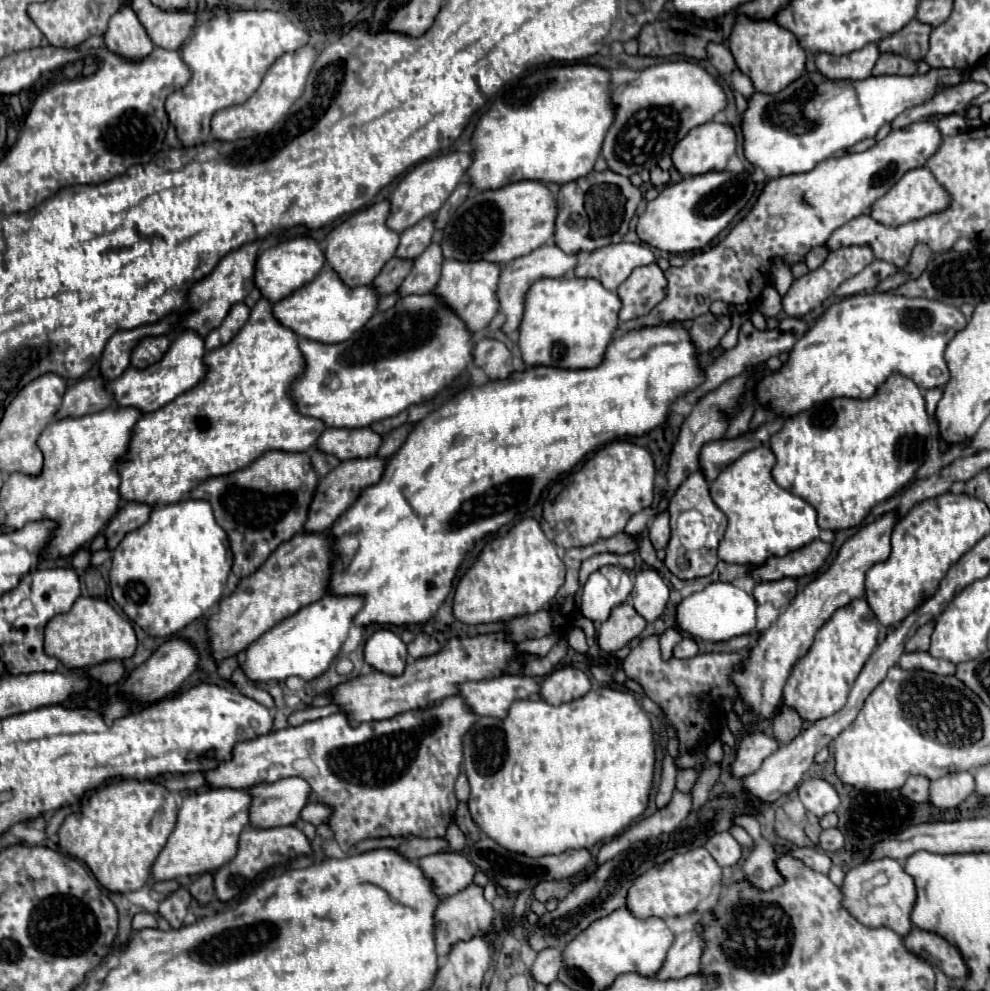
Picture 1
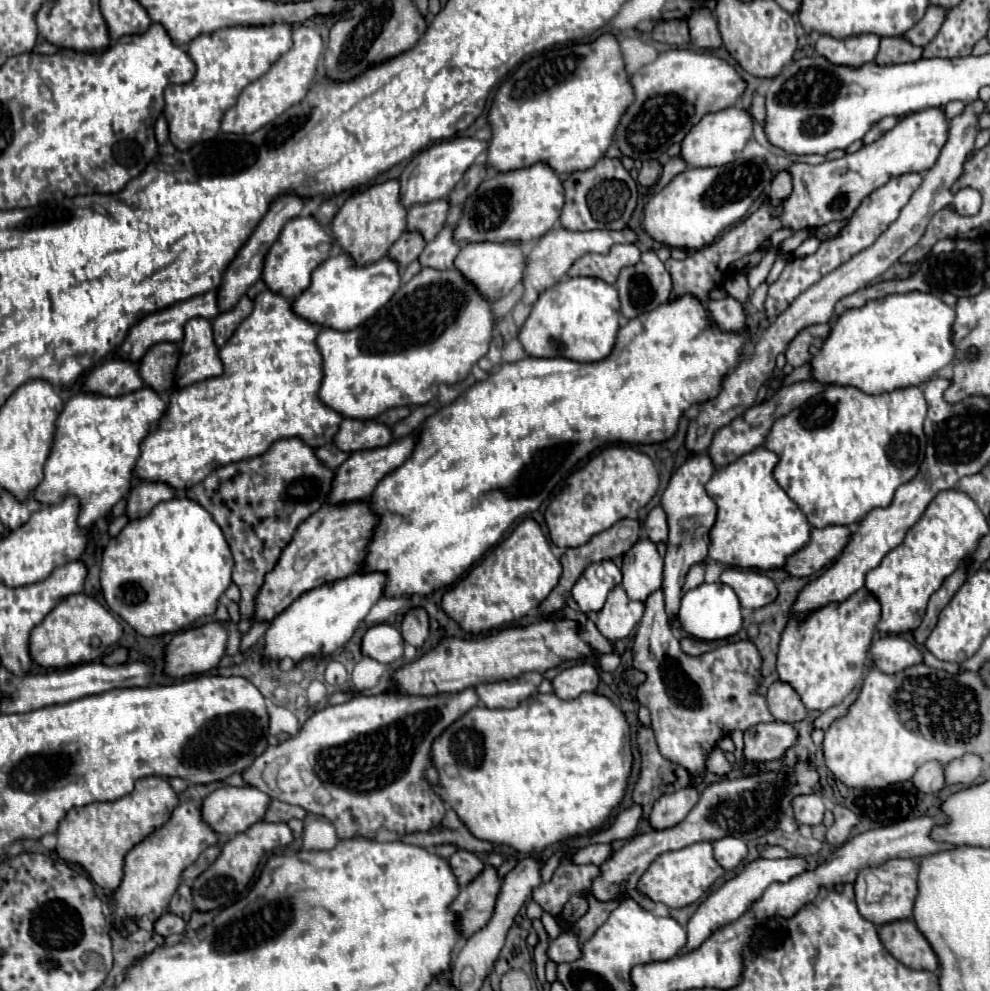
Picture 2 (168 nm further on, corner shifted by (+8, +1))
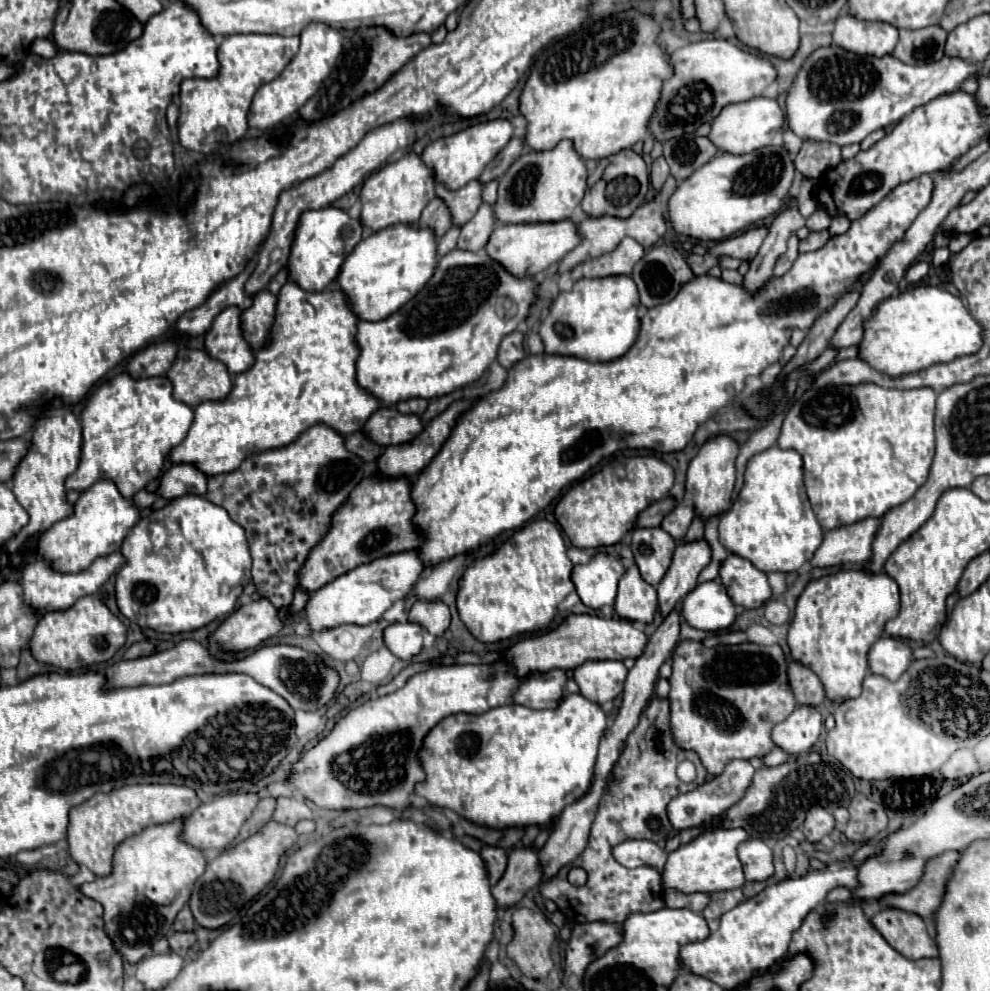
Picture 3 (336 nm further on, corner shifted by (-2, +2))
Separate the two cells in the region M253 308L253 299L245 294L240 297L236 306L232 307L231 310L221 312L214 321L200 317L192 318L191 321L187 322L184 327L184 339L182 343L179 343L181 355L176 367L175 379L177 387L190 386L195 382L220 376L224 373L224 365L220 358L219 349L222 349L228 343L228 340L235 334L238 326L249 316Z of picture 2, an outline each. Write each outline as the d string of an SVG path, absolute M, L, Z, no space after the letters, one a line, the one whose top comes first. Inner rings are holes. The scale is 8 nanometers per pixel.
M245 294L231 310L221 312L213 321L215 343L222 349L244 319L254 308L253 299Z
M192 318L184 327L184 339L179 343L181 355L176 367L177 387L220 376L224 365L215 343L213 321Z

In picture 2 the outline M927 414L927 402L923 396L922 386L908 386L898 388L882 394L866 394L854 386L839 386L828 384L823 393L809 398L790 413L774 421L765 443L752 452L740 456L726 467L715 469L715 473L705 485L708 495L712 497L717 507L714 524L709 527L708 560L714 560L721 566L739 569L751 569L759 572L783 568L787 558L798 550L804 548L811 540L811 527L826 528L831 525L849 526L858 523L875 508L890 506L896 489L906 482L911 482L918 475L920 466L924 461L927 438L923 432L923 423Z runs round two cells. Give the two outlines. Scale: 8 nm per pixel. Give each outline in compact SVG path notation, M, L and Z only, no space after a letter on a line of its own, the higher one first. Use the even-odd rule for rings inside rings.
M828 384L823 393L775 420L764 445L779 456L773 475L804 512L811 527L849 526L863 520L875 508L890 506L896 489L918 475L927 446L923 432L926 414L927 402L922 386L908 386L874 395L854 386Z
M760 445L752 452L740 456L726 467L715 469L715 473L705 485L708 495L717 507L714 524L709 527L708 560L714 560L721 566L739 569L751 569L759 572L783 568L787 558L804 548L811 540L811 525L804 512L789 498L775 479L773 471L779 462L779 456Z

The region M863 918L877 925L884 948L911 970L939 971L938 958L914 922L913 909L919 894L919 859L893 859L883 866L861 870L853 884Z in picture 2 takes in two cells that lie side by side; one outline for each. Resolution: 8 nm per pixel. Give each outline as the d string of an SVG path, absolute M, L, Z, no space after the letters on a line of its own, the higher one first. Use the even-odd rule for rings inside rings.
M893 859L883 866L861 870L853 886L859 912L869 922L881 925L911 919L919 894L919 859Z
M914 919L877 925L884 948L911 970L939 971L938 958Z

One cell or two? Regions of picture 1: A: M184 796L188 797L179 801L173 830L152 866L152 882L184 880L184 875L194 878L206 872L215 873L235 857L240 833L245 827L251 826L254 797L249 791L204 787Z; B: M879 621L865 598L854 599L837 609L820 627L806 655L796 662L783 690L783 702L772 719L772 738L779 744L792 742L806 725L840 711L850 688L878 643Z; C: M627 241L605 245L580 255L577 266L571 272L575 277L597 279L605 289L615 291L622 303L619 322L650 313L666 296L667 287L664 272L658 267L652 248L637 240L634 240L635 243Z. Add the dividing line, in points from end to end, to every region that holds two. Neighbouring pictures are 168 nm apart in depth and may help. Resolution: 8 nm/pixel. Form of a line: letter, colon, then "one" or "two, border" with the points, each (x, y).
A: one
B: two, border (782, 704), (789, 706), (806, 724)
C: two, border (655, 262), (638, 266), (616, 288), (615, 292)

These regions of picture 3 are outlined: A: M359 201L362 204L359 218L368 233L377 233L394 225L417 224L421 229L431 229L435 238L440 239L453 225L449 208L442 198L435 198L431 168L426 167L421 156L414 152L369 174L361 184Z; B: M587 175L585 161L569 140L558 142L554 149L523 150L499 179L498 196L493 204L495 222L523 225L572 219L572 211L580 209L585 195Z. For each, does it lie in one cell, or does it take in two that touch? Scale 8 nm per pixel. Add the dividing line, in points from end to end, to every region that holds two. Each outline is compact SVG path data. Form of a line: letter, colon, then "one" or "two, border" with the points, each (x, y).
A: two, border (434, 198), (421, 211), (417, 224)
B: one

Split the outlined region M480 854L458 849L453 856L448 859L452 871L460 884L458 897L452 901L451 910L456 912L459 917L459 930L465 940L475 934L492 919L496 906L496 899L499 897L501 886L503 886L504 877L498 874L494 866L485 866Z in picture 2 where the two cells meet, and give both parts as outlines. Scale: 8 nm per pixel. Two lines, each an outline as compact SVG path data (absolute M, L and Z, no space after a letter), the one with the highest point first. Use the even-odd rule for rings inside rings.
M458 849L448 859L448 863L452 867L460 887L468 886L470 882L475 881L475 878L479 877L479 874L483 873L485 863L482 861L480 854L462 849Z
M485 866L483 873L470 882L468 886L461 887L458 897L452 901L451 910L456 912L459 917L459 930L465 940L475 934L492 919L496 906L496 899L499 897L501 886L503 886L504 877L498 874L498 870L494 866Z

